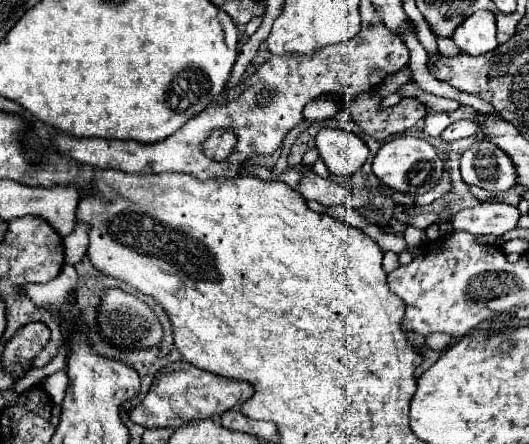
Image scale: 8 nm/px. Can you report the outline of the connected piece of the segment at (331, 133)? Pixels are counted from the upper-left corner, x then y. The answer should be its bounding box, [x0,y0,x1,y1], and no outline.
[316,129,368,177]

